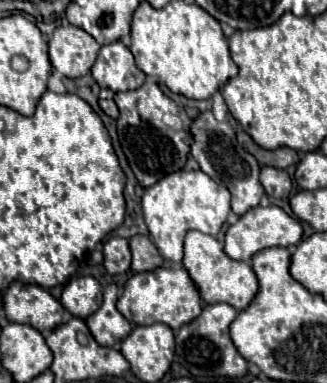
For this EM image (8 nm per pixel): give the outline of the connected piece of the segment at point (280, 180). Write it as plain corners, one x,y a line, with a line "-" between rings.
264,166
260,172
260,184
264,186
266,194
272,198
286,198
292,190
292,180
286,170

